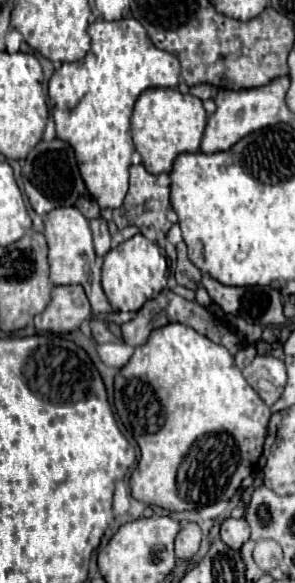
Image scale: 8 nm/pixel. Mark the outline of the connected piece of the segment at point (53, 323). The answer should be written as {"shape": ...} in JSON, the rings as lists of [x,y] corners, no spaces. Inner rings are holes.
{"shape":[[[81,285],[53,287],[51,303],[47,309],[35,317],[37,331],[51,333],[71,333],[89,319],[91,307]]]}

